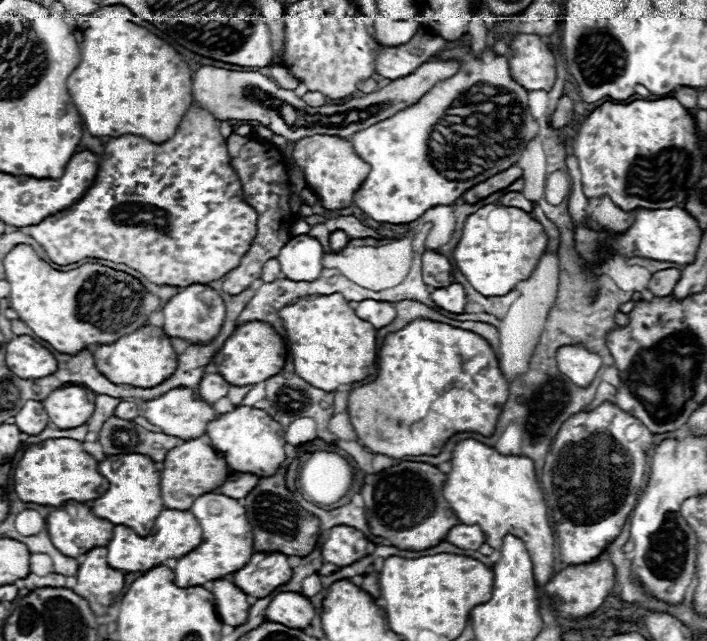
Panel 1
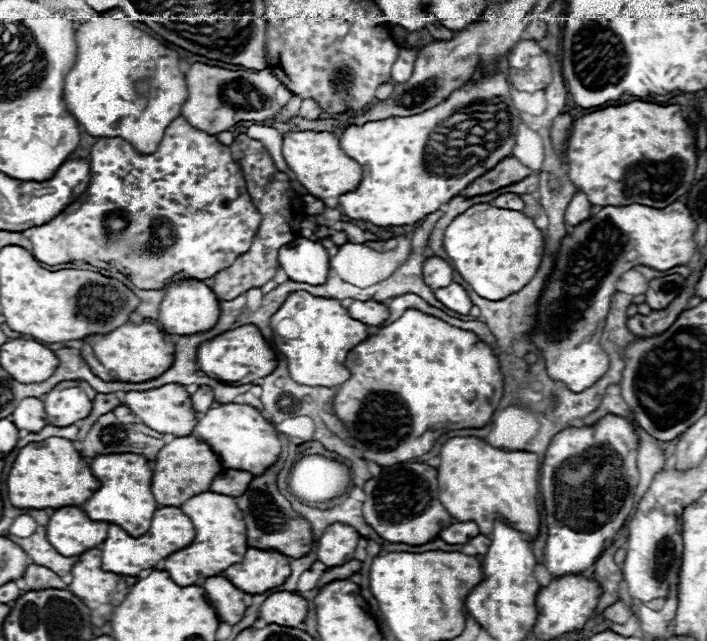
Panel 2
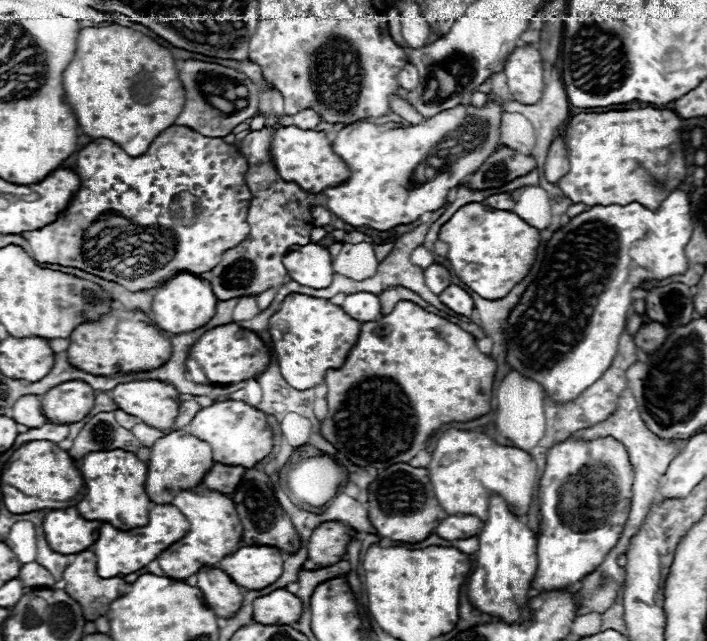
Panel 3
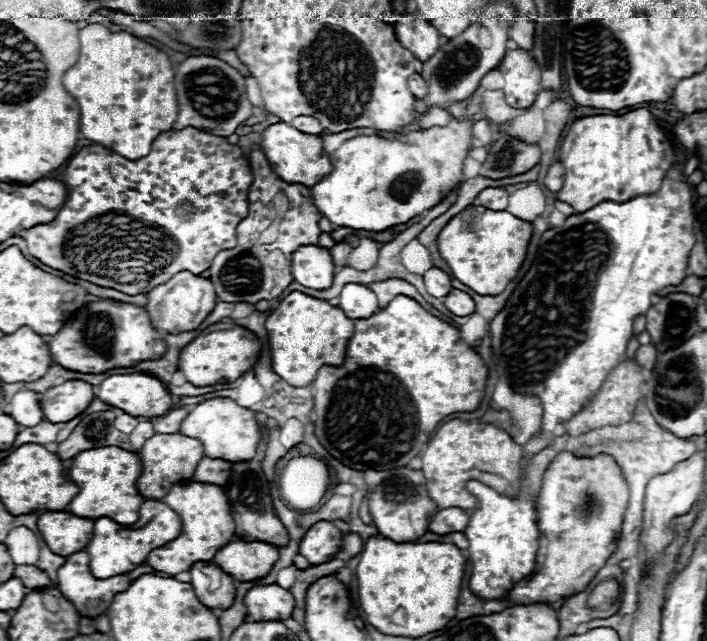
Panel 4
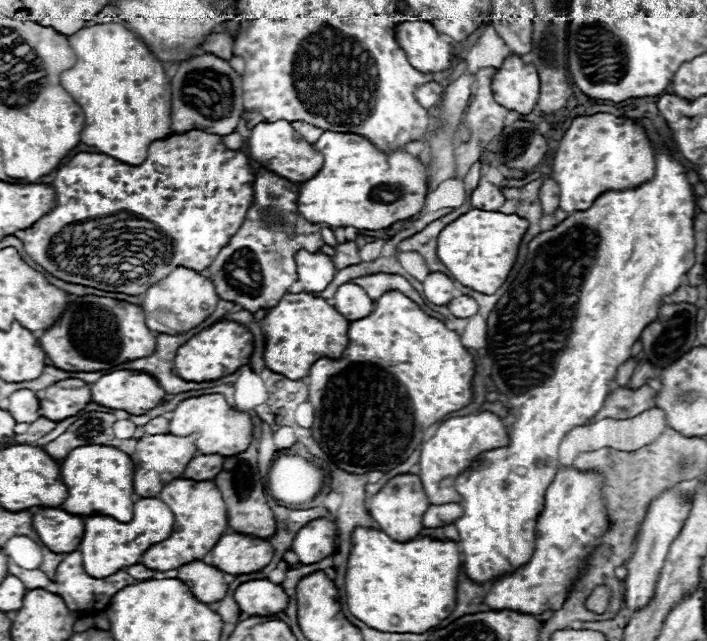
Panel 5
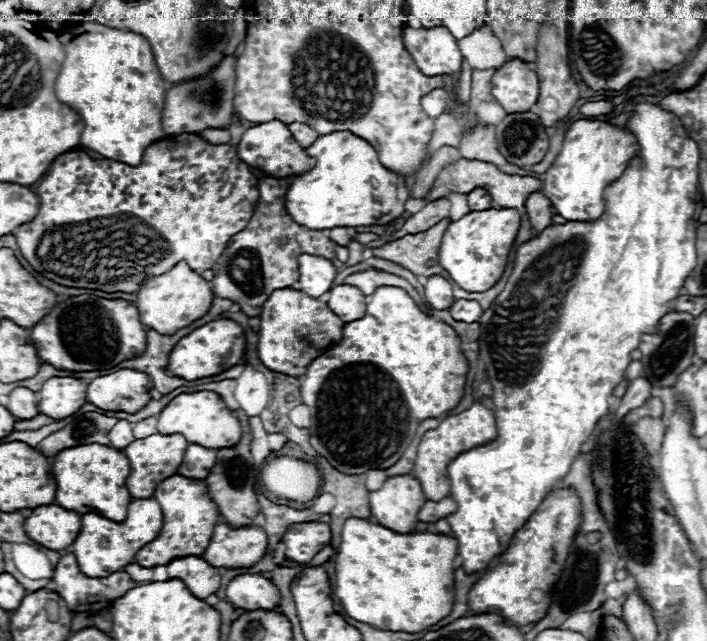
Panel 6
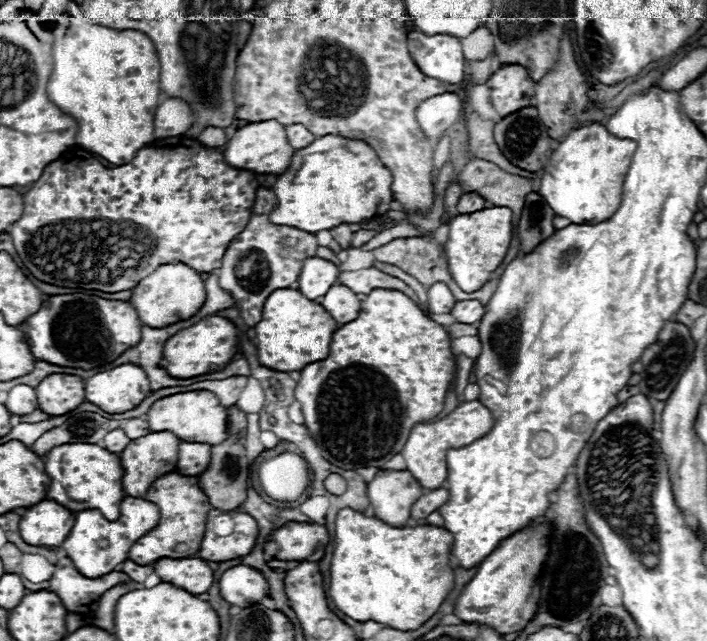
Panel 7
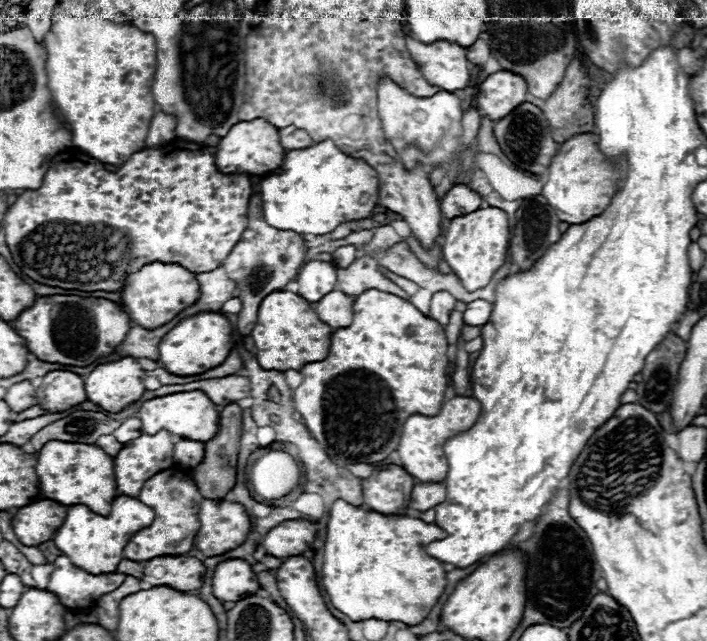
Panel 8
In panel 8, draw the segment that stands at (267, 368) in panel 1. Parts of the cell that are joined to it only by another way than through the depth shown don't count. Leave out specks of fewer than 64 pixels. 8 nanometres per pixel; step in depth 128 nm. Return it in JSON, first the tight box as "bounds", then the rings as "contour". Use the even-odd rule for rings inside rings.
{"bounds":[160,312,232,376],"contour":[[[198,312],[194,316],[178,322],[162,340],[160,340],[160,358],[162,368],[176,376],[194,376],[210,368],[220,366],[232,348],[232,324],[218,312]]]}

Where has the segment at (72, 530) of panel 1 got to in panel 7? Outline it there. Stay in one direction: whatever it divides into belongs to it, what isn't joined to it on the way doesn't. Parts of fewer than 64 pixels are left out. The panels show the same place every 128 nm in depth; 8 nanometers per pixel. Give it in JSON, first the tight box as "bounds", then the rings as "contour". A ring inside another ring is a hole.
{"bounds":[20,500,74,546],"contour":[[[42,500],[30,508],[20,520],[20,536],[30,546],[60,546],[74,524],[74,514],[52,502]]]}

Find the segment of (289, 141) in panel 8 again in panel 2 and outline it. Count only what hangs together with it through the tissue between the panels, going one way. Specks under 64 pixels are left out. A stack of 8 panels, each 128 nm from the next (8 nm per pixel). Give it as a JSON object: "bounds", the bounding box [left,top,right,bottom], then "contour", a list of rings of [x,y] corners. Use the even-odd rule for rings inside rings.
{"bounds":[298,100,322,120],"contour":[[[304,100],[298,110],[298,116],[304,120],[318,120],[322,116],[322,108],[314,100]]]}

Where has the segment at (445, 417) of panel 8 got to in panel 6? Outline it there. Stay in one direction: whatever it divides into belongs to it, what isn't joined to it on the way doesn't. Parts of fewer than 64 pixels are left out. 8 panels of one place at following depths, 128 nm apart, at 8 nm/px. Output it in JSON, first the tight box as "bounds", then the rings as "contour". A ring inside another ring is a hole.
{"bounds":[405,402,496,500],"contour":[[[474,402],[468,410],[456,414],[456,416],[448,416],[446,420],[440,422],[438,428],[428,430],[420,438],[420,444],[416,450],[416,460],[414,460],[414,464],[405,464],[405,474],[411,475],[412,471],[412,476],[420,480],[422,492],[428,500],[440,500],[444,496],[450,496],[450,482],[448,482],[448,470],[446,470],[450,460],[454,460],[460,452],[466,452],[474,446],[482,446],[494,438],[496,438],[496,418],[494,418],[492,410],[488,410],[480,402]]]}

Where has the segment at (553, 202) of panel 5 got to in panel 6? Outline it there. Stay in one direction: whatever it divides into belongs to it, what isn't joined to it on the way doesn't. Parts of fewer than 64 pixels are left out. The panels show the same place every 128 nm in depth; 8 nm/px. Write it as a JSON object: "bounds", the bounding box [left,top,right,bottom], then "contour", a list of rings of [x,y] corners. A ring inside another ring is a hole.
{"bounds":[526,192,556,232],"contour":[[[536,192],[536,194],[528,196],[526,212],[528,212],[528,220],[530,220],[532,230],[542,232],[544,228],[552,226],[552,216],[556,214],[556,208],[542,192]]]}

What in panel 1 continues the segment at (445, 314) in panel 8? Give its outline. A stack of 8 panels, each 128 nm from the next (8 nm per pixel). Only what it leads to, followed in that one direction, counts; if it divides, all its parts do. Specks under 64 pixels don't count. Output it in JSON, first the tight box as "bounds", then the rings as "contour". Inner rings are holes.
{"bounds":[422,250,454,288],"contour":[[[426,250],[422,254],[422,278],[428,286],[434,286],[434,288],[450,286],[454,282],[450,260],[446,256],[434,252],[434,250]],[[444,274],[448,276],[448,280],[440,280]]]}

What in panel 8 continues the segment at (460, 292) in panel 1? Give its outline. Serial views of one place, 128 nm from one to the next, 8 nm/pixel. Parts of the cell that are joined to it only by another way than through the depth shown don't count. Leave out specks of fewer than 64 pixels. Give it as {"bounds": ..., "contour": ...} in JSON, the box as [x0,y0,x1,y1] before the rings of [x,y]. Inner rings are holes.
{"bounds":[464,300,492,326],"contour":[[[486,300],[470,302],[464,312],[464,324],[468,326],[484,326],[492,314],[492,304]]]}

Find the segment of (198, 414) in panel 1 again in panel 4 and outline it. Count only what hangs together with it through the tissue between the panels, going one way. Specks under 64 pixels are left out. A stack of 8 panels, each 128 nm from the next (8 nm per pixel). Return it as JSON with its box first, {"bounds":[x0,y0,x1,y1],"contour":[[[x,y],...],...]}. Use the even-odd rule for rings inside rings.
{"bounds":[96,374,172,416],"contour":[[[112,374],[98,386],[96,398],[132,416],[164,416],[172,406],[172,394],[154,376]]]}

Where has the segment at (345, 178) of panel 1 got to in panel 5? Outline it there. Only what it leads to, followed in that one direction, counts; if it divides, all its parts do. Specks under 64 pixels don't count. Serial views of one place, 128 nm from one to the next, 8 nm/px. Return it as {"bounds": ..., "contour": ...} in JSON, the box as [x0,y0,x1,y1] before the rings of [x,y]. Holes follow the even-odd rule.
{"bounds":[248,122,324,182],"contour":[[[260,122],[252,128],[248,142],[250,158],[260,162],[266,170],[272,170],[274,174],[280,174],[282,178],[288,178],[290,182],[304,182],[318,174],[318,170],[324,164],[324,158],[320,152],[314,150],[312,144],[308,144],[292,126],[290,122]]]}

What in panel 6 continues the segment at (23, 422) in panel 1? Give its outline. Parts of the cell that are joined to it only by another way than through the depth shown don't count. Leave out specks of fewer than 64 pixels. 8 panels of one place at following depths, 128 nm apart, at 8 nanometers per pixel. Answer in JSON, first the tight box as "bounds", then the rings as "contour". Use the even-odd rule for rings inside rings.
{"bounds":[8,388,38,420],"contour":[[[14,388],[8,394],[10,402],[8,402],[8,412],[18,418],[18,420],[30,420],[34,418],[38,412],[38,398],[36,392],[28,390],[28,388]]]}

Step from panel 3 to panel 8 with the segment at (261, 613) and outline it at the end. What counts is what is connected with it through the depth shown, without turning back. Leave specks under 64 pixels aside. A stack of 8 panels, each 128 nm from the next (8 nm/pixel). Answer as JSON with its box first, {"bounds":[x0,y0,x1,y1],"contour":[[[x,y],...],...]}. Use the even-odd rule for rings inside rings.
{"bounds":[212,558,260,602],"contour":[[[238,558],[224,560],[214,568],[212,576],[212,592],[222,602],[238,602],[248,594],[254,594],[260,590],[258,578],[252,572],[250,564]]]}

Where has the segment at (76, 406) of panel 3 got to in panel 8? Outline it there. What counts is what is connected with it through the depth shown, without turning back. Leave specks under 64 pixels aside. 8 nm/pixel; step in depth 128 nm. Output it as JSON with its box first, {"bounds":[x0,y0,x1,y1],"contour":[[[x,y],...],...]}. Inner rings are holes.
{"bounds":[36,370,86,412],"contour":[[[52,370],[36,388],[36,402],[44,410],[64,412],[86,400],[82,376],[66,370]]]}

